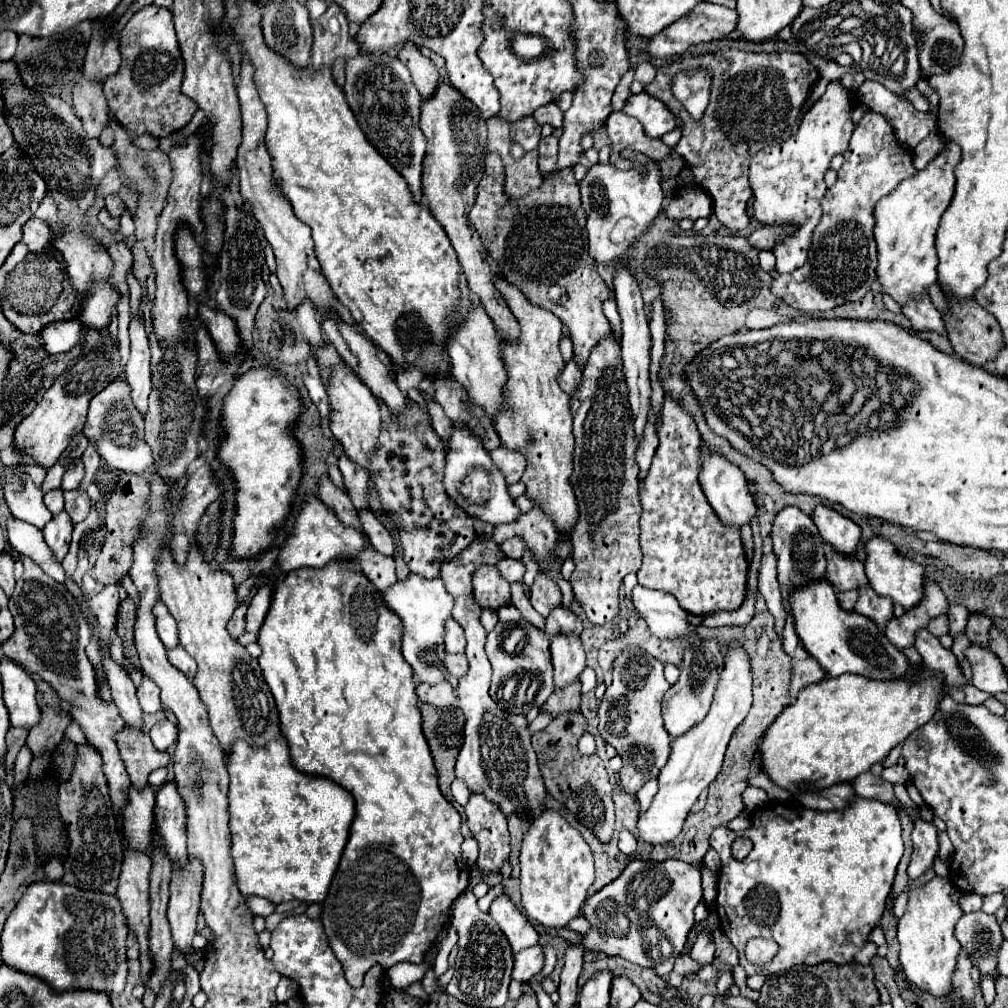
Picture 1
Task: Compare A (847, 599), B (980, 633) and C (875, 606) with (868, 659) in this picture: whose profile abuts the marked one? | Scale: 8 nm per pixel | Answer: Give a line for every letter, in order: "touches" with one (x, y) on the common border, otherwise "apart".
A: touches (840, 604)
B: apart
C: touches (869, 618)

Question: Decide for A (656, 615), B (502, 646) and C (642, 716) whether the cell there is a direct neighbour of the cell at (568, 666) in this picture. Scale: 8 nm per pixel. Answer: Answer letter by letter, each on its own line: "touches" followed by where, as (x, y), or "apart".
A: apart
B: touches (552, 663)
C: apart

